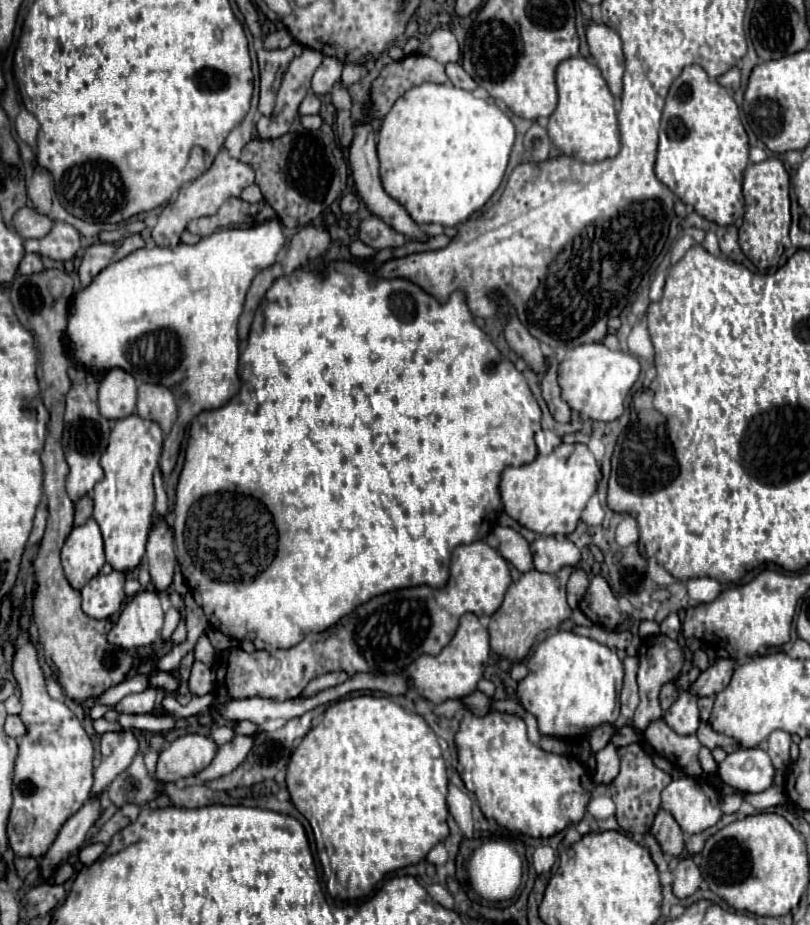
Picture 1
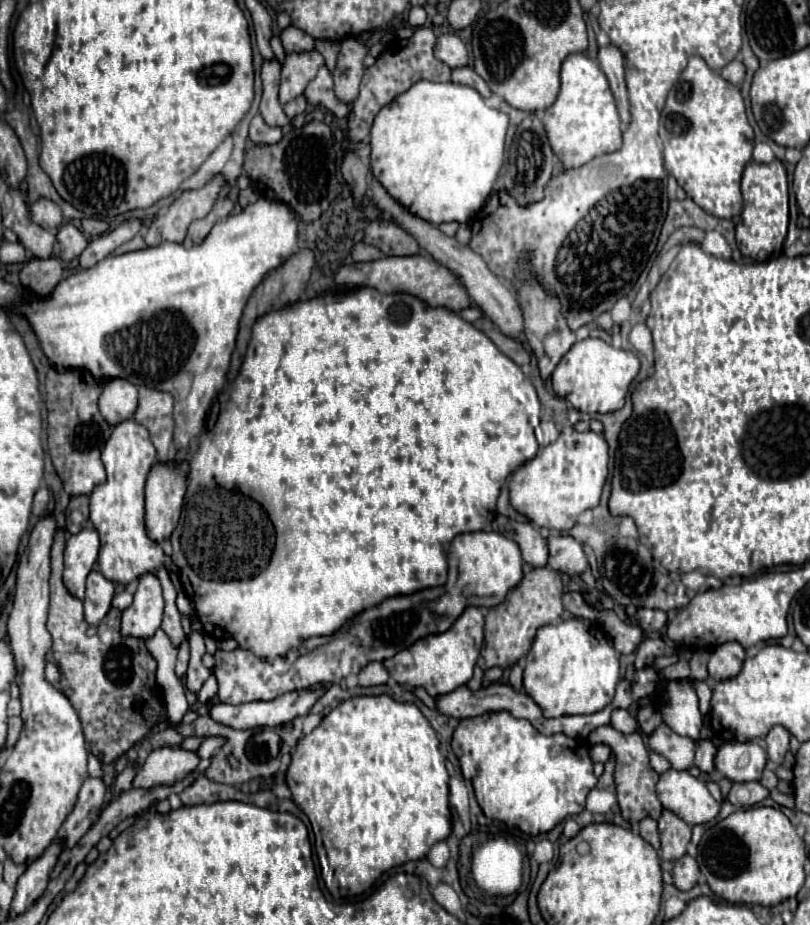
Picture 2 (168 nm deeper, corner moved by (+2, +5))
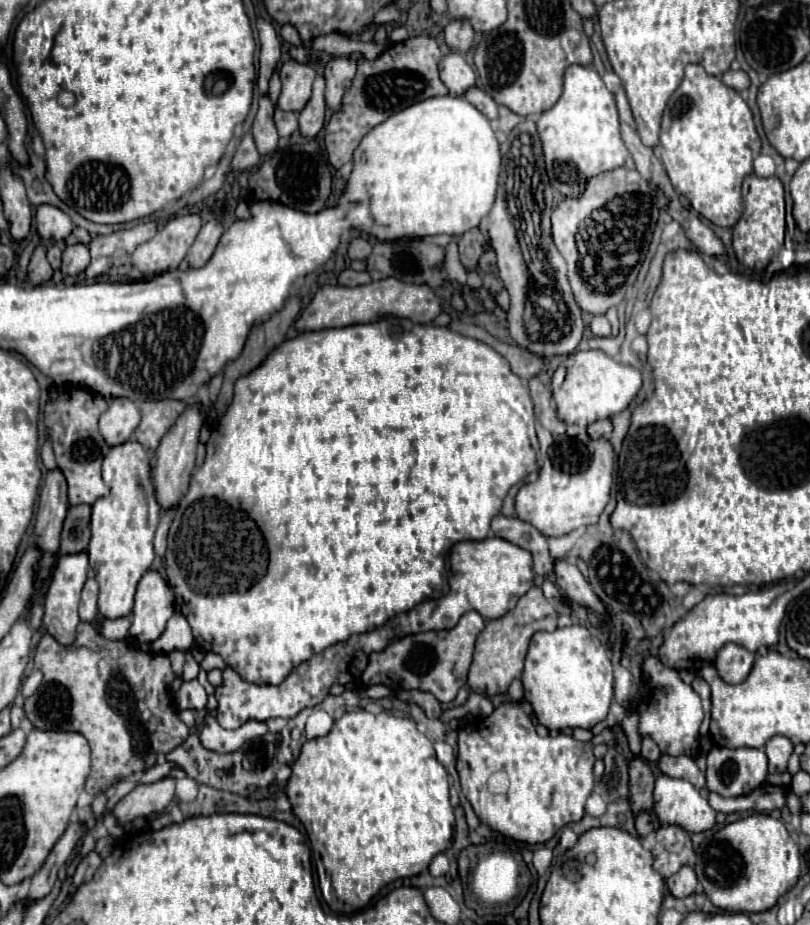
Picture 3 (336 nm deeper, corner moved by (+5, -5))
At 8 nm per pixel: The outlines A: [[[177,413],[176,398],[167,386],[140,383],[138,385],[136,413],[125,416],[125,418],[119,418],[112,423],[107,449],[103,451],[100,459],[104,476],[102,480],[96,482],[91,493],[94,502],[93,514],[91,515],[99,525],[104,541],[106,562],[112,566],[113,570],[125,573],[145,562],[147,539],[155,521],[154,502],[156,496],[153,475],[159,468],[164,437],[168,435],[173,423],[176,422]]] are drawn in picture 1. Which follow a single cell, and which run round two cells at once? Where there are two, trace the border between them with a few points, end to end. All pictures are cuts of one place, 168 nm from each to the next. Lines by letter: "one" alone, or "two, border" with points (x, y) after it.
A: two, border (136, 412), (142, 417), (156, 421), (165, 435)

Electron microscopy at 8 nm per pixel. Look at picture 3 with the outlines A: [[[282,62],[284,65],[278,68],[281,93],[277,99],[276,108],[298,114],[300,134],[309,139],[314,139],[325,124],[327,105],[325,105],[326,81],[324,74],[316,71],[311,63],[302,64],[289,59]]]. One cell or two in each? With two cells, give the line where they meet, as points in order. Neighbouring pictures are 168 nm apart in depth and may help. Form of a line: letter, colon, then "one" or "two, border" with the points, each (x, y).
A: two, border (318, 72), (312, 81), (310, 97), (298, 114)

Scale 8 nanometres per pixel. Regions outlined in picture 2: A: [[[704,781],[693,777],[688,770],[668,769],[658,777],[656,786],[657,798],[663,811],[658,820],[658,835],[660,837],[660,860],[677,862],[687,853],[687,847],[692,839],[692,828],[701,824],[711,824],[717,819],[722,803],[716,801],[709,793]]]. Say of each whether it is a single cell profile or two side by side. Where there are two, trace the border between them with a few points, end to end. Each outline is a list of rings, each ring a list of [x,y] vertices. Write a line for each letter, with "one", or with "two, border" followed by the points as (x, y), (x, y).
A: two, border (664, 810), (674, 812), (692, 827)

